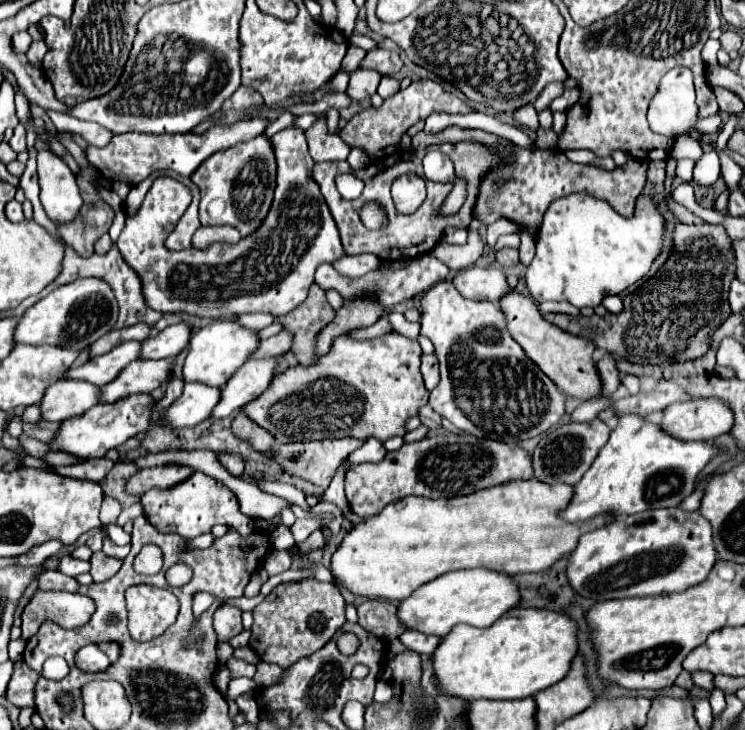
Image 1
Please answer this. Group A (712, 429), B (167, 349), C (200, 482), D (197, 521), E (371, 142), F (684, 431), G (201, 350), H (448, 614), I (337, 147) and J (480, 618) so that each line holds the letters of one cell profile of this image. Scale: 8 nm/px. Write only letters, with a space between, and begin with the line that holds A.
A F
B
C D
E
G
H J
I

